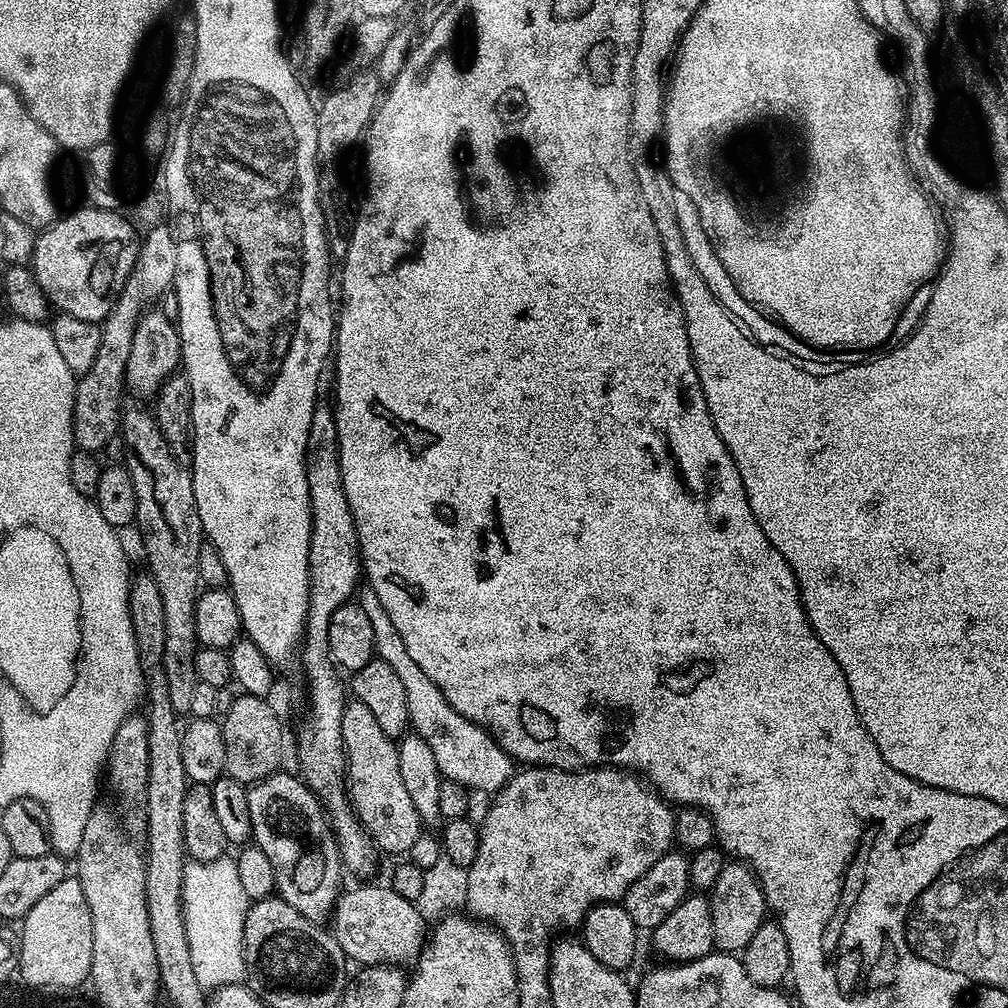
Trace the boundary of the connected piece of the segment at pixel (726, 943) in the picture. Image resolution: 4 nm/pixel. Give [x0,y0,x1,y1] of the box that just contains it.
[710,862,770,954]

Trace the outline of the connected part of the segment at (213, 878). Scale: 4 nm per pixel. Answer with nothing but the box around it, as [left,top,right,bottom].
[183,859,250,990]

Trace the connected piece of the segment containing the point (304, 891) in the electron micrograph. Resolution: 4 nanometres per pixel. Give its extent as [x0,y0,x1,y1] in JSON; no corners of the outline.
[248,770,342,925]

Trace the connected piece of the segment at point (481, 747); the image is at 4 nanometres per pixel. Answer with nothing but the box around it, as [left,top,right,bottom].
[358,586,514,793]

